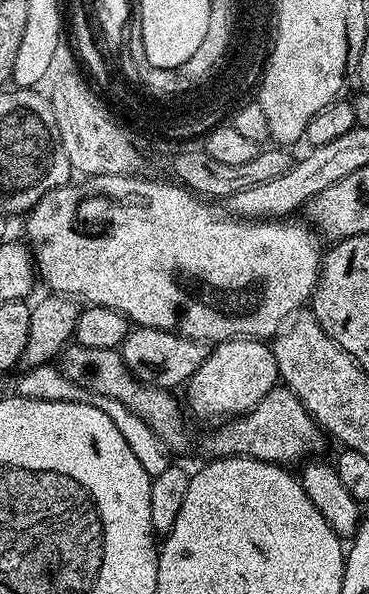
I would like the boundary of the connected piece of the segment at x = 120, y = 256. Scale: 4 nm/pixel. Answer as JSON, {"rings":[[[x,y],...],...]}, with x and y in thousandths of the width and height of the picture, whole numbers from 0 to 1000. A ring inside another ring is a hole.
{"rings":[[[252,293],[214,303],[225,306],[206,305],[201,310],[163,313],[84,348],[70,362],[76,367],[68,407],[92,433],[103,466],[114,480],[119,475],[130,481],[130,490],[201,502],[236,515],[306,519],[336,529],[366,549],[463,556],[472,562],[553,579],[591,579],[626,569],[743,571],[780,537],[802,525],[818,524],[810,522],[818,515],[829,517],[840,510],[864,475],[864,451],[881,421],[878,416],[864,416],[867,402],[829,379],[821,382],[810,374],[783,374],[794,370],[683,370],[618,364],[602,352],[580,354],[569,338],[553,337],[537,327],[520,327],[493,310],[477,310],[472,305],[417,306],[409,300],[388,298],[363,293]]]}

